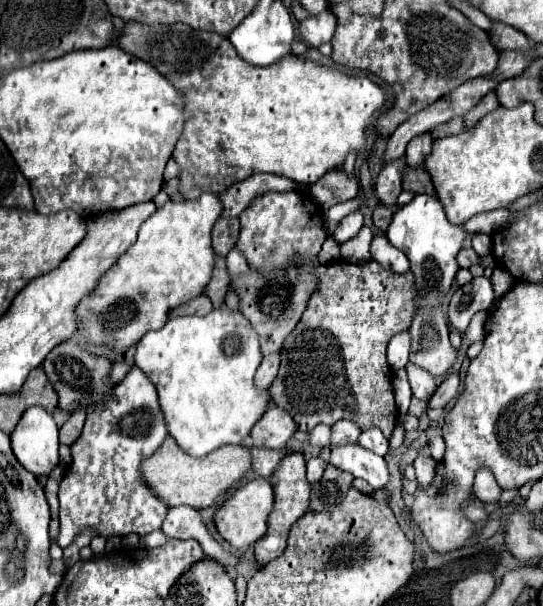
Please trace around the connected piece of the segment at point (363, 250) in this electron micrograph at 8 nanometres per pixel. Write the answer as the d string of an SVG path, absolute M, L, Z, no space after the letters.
M361 227L357 237L353 237L353 239L349 239L349 241L339 245L341 257L345 261L351 261L351 263L365 263L365 261L369 261L371 239L373 239L371 229L369 227Z

